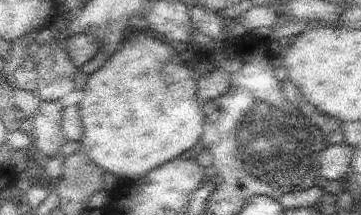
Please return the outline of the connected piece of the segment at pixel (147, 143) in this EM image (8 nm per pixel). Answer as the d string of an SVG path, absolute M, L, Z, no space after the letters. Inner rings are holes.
M143 28L143 32L135 34L132 38L126 40L93 74L88 76L85 90L83 90L84 98L78 104L79 114L83 124L85 136L81 140L81 150L87 152L93 159L97 166L101 166L105 171L112 172L122 181L133 181L145 174L149 174L151 170L165 164L167 161L178 157L181 153L189 150L202 138L204 131L204 114L202 111L201 101L198 98L198 77L191 67L187 66L185 62L181 62L181 53L177 52L173 46L169 45L169 40L160 36L147 35L147 30Z

